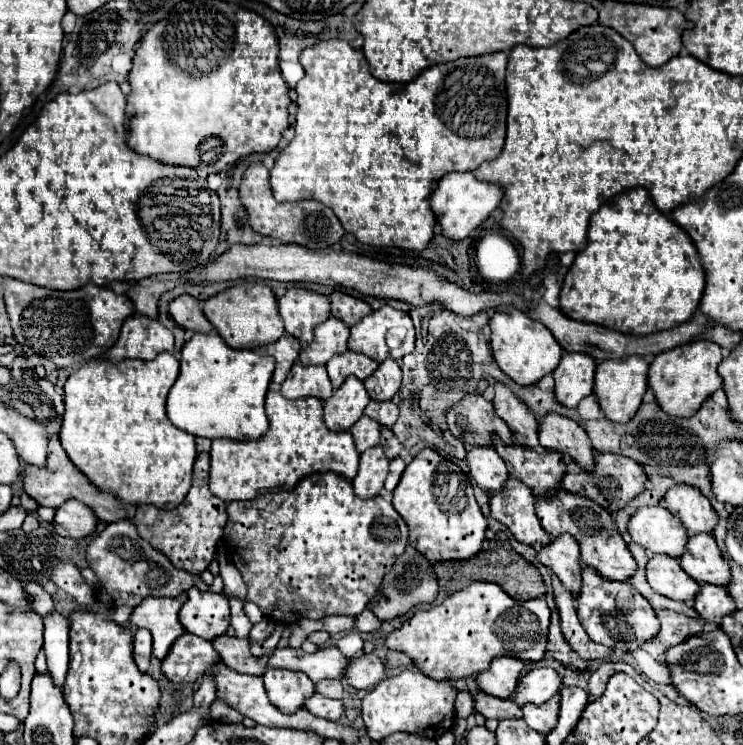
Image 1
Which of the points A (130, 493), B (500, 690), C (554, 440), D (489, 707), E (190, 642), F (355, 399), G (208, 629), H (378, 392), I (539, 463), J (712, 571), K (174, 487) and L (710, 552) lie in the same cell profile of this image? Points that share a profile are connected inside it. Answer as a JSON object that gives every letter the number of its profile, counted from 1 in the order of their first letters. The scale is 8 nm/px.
{"A":1,"B":2,"C":3,"D":4,"E":5,"F":6,"G":7,"H":8,"I":9,"J":10,"K":1,"L":10}

